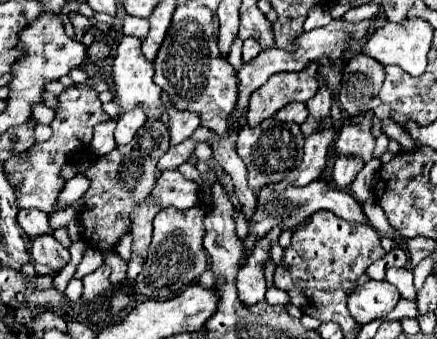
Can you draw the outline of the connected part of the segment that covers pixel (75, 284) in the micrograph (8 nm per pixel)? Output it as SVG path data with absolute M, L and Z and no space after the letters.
M72 278L68 283L64 293L67 299L69 299L71 303L75 304L81 298L82 290L82 281L76 278Z

